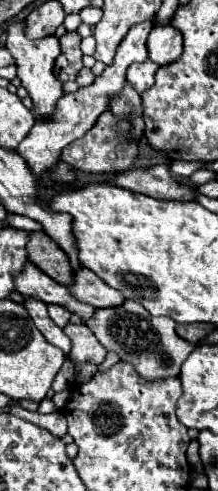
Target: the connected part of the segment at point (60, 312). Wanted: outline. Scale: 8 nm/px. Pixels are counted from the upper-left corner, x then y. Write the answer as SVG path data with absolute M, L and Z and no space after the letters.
M47 305L47 309L49 309L49 317L59 325L59 327L63 327L67 321L69 321L69 311L67 311L67 307L63 307L63 305Z

